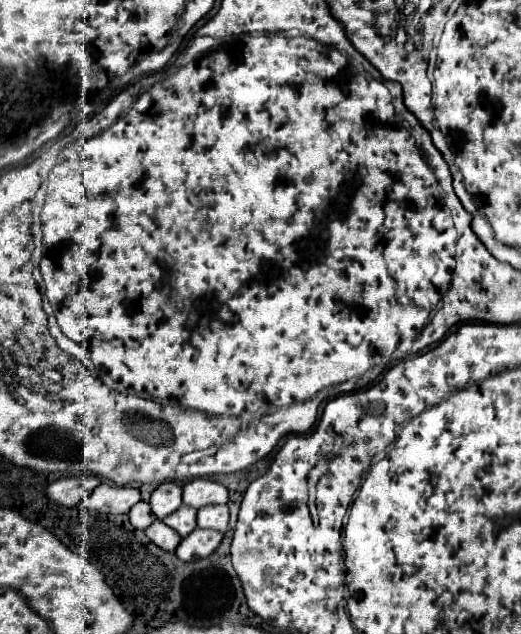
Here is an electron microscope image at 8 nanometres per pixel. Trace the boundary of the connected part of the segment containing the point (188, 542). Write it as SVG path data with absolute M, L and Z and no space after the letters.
M196 529L192 531L190 535L186 535L178 549L176 549L176 555L182 559L182 561L196 561L196 559L202 559L202 557L208 557L222 541L222 533L220 531L214 531L214 529Z

